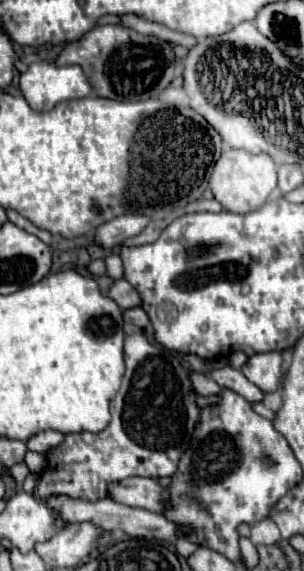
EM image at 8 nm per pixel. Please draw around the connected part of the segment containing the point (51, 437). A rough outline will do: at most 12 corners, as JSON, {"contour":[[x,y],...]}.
{"contour":[[41,431],[27,441],[29,451],[47,453],[63,441],[59,431]]}

